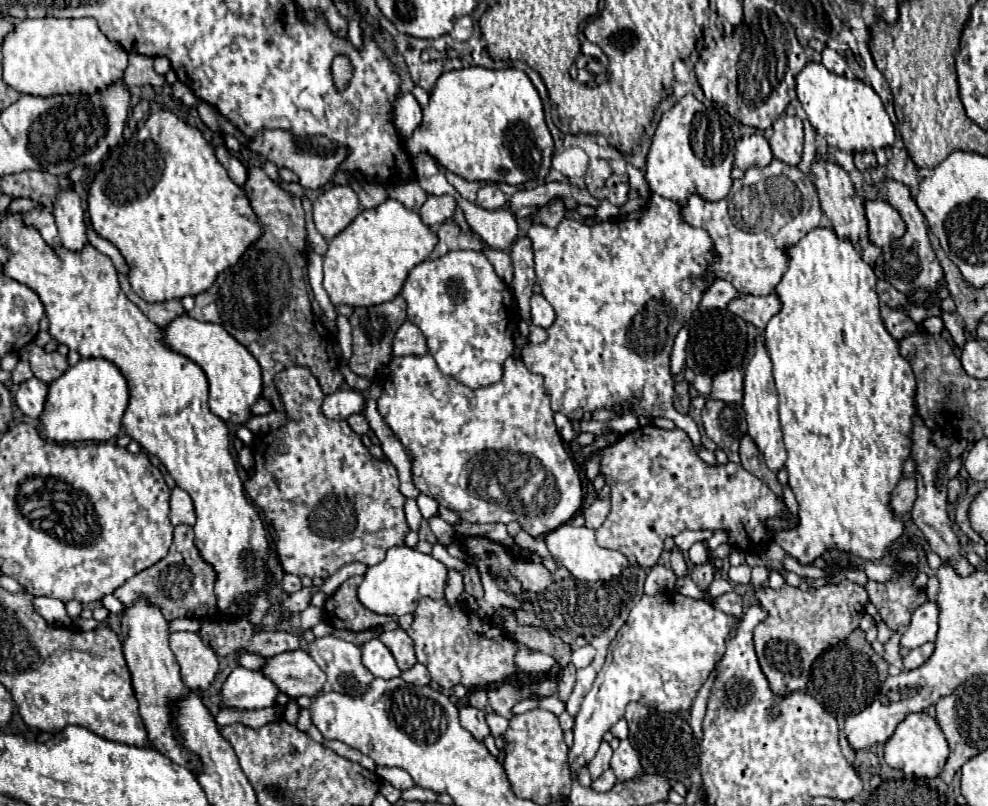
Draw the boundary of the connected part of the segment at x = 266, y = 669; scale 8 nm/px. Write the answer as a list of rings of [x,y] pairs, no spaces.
[[[302,649],[280,653],[268,659],[260,671],[292,699],[320,691],[326,681],[324,671]]]

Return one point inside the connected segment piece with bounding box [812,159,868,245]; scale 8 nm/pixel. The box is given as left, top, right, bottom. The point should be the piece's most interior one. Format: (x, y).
(838, 198)

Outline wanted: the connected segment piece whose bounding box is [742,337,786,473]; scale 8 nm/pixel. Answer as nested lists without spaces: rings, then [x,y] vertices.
[[[756,337],[754,355],[746,365],[742,407],[744,407],[744,413],[746,413],[748,435],[754,439],[760,453],[764,455],[768,469],[772,469],[776,473],[780,467],[784,467],[786,449],[784,449],[782,429],[780,429],[780,421],[778,421],[778,395],[776,395],[776,387],[774,387],[774,379],[772,379],[772,365],[770,365],[770,357],[768,357],[768,351],[766,351],[764,337]]]

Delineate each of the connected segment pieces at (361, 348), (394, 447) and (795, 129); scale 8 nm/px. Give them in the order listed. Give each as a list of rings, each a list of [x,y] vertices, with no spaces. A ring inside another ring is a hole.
[[[398,295],[390,303],[374,305],[374,307],[356,307],[348,317],[352,325],[352,357],[348,367],[362,377],[374,377],[388,361],[392,359],[392,343],[398,327],[406,321],[406,301]]]
[[[368,399],[364,405],[362,415],[366,417],[366,421],[370,423],[372,431],[376,433],[384,455],[392,461],[392,465],[396,465],[398,469],[398,477],[400,477],[400,493],[404,493],[404,497],[416,499],[420,495],[420,491],[416,489],[416,485],[412,483],[412,465],[406,457],[404,447],[400,445],[398,437],[394,437],[394,433],[388,429],[388,425],[384,423],[384,417],[380,417],[380,413],[376,411],[376,399]]]
[[[780,115],[772,125],[772,137],[768,141],[776,159],[788,165],[798,165],[804,145],[802,121],[796,115]]]

